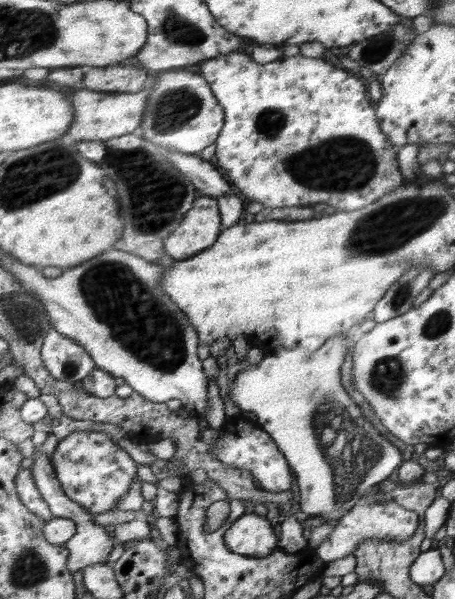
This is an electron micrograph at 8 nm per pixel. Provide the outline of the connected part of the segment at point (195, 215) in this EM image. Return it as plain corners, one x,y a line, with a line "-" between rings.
202,196
194,201
180,225
168,235
164,252
175,260
183,260
212,248
219,236
220,204
217,198

